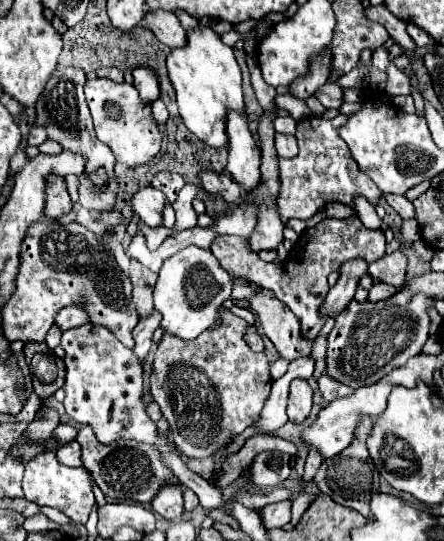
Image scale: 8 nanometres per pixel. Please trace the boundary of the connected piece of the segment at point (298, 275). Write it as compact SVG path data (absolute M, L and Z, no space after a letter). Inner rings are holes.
M357 215L347 219L329 217L319 221L315 227L305 229L301 233L301 239L293 245L291 255L279 265L261 261L259 255L251 251L247 239L235 239L229 235L215 239L215 243L211 245L211 253L219 259L219 263L231 277L243 277L273 291L275 297L279 297L279 301L283 301L299 317L303 335L307 339L315 339L325 323L323 319L319 319L319 303L323 303L329 293L327 275L351 259L361 258L367 263L381 259L385 255L385 235L381 229L367 229Z

